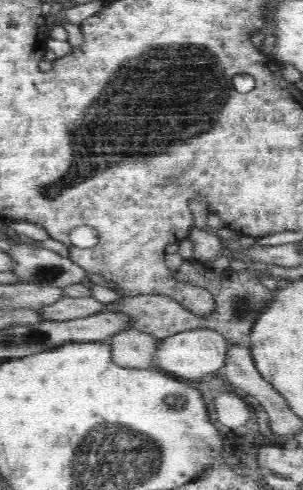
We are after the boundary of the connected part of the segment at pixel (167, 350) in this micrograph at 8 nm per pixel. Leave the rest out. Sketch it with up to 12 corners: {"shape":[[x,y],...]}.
{"shape":[[213,328],[161,339],[152,365],[195,381],[224,367],[232,345]]}

